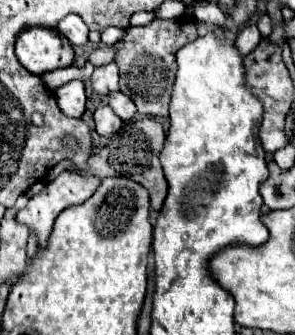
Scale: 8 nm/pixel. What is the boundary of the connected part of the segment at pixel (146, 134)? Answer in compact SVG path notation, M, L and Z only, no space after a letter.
M140 117L136 121L128 121L120 127L118 133L114 133L110 137L110 141L98 149L90 161L88 167L84 171L80 171L80 175L90 175L90 177L130 177L136 183L144 185L150 191L150 201L152 201L152 209L160 211L160 207L164 205L164 199L168 195L168 183L164 179L162 173L162 165L160 165L160 151L164 147L166 141L166 133L162 129L162 125L154 119L148 117Z

